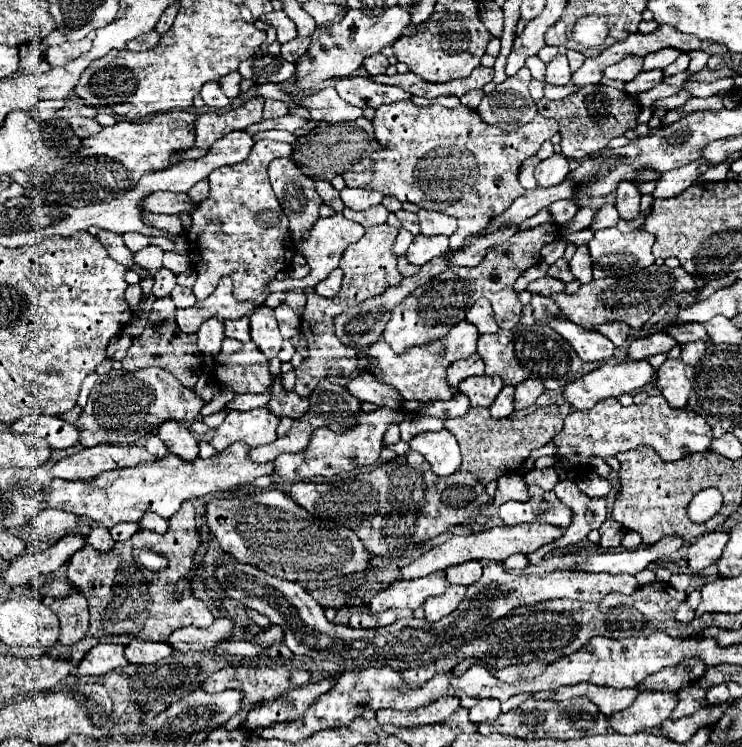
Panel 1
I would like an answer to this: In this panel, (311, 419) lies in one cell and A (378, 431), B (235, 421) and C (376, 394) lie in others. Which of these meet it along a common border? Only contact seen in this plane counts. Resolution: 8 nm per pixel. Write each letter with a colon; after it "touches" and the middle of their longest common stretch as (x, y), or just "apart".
A: touches (315, 431)
B: touches (264, 444)
C: touches (353, 394)

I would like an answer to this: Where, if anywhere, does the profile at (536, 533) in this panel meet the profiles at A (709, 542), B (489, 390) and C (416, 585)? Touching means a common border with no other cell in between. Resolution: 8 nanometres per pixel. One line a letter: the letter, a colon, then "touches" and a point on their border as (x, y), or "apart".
A: apart
B: apart
C: touches (421, 576)

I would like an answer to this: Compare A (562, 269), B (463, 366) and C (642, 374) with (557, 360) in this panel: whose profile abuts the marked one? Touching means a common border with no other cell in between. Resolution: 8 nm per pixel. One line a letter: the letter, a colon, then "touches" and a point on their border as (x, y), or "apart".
A: apart
B: touches (482, 361)
C: touches (569, 383)

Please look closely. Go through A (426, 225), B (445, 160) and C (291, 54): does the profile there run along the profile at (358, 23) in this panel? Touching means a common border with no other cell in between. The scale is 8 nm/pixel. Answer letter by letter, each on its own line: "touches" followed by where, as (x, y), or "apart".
A: apart
B: apart
C: touches (305, 53)

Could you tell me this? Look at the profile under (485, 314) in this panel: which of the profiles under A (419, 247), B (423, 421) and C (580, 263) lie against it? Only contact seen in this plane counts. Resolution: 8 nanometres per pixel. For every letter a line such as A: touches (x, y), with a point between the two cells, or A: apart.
A: apart
B: apart
C: apart

